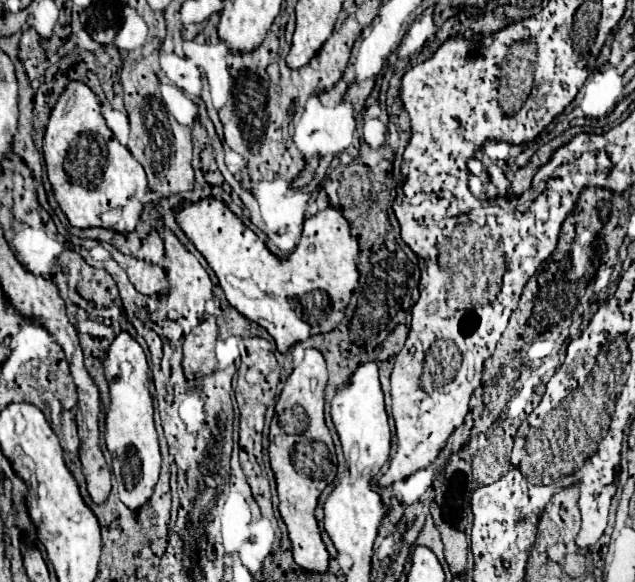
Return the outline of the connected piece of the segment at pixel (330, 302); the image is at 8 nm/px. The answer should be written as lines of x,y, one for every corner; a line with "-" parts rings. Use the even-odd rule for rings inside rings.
208,198
208,200
200,200
196,204
180,202
178,224
182,226
182,230
186,232
190,242
198,248
198,252
202,252
202,256
206,258
210,268
220,278
220,286
222,286
228,302
240,314
248,316
248,320
266,328
268,334
276,340
276,346
282,354
288,352
294,344
304,342
306,338
310,338
314,334
332,332
344,320
342,311
346,310
350,296
360,286
360,272
356,268
358,242
356,242
356,238
350,236
346,218
334,208
326,208
304,222
304,232
302,232
296,252
282,262
276,256
272,256
268,250
264,250
264,246
262,246
262,250
256,252
258,260
254,260
254,256
252,256
254,250
248,250
246,242
260,242
260,238
250,228
246,228
242,224
242,220
234,212
230,212
222,200

